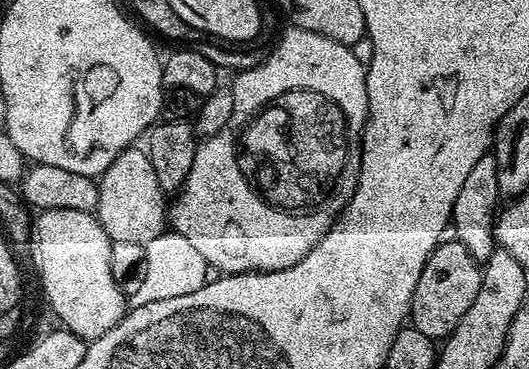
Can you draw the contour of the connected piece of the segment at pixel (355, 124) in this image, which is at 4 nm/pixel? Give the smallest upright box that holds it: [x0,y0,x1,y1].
[170,26,368,275]

